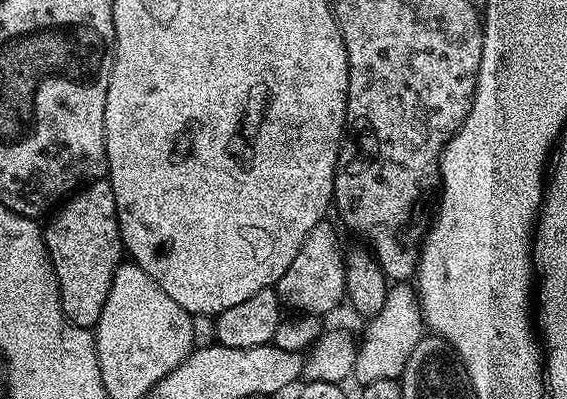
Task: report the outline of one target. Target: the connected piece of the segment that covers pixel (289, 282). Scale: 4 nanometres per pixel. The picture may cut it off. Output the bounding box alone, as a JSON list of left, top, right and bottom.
[275,218,347,318]

